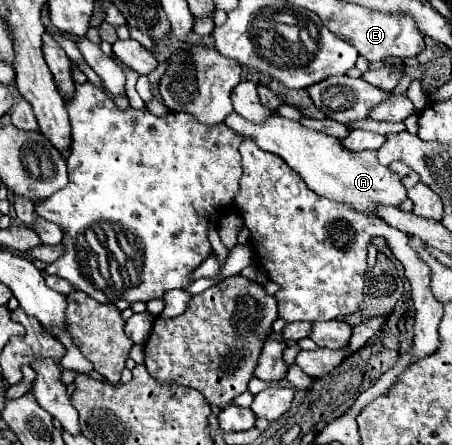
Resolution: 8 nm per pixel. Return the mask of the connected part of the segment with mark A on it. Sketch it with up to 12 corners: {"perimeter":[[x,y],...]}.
{"perimeter":[[277,113],[223,123],[279,155],[321,197],[369,217],[407,189],[375,151]]}

